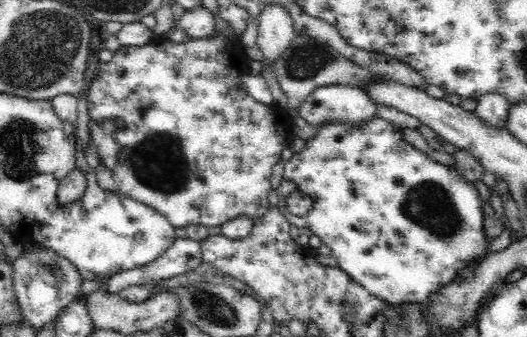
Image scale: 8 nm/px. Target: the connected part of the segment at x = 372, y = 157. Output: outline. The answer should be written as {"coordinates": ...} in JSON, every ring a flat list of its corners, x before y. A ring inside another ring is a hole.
{"coordinates":[[378,117,363,128,349,128,345,124,332,124,317,129,317,135,311,141,307,141,306,149,294,153,294,156,285,163,283,181,276,189,278,193,276,208,293,227,307,227,311,233,318,235,322,243,331,248,332,256,339,262,339,269,352,277,357,284,361,284,371,295,381,298,389,304,427,302,441,288,453,281,457,272,462,270,467,263,487,254,484,236,484,202,478,195,478,190,464,177,460,177,456,171,439,162,432,161,425,153,407,144,402,136,403,129],[293,190,301,190,313,198,313,209,305,217,295,217,287,211,286,195]]}

